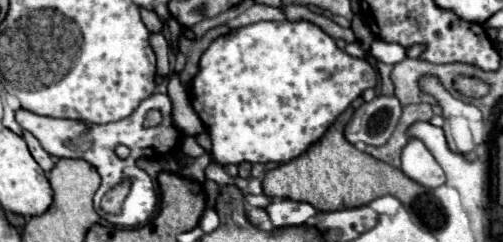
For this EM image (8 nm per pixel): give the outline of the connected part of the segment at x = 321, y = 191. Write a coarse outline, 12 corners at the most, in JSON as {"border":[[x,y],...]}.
{"border":[[345,110],[319,142],[269,170],[263,192],[319,212],[391,194],[421,224],[435,198],[345,142]]}

